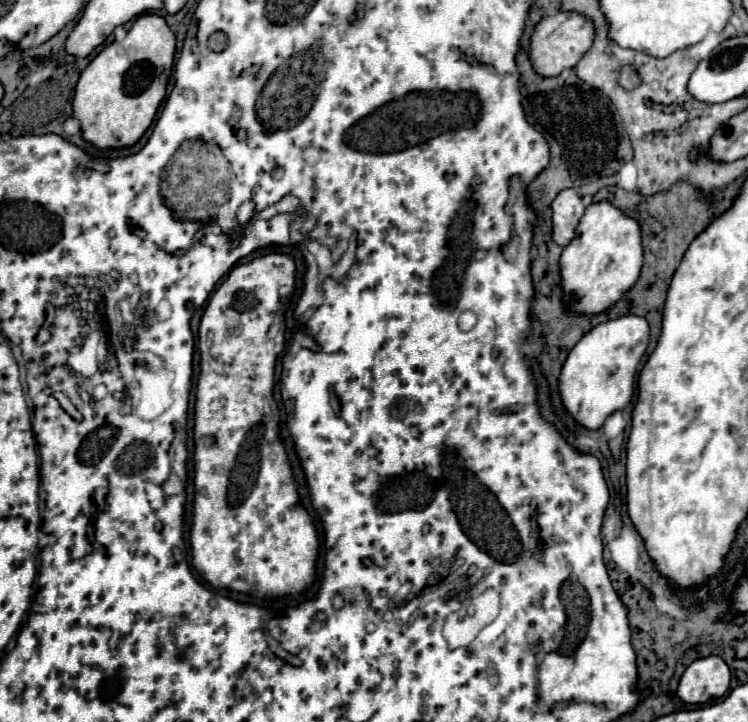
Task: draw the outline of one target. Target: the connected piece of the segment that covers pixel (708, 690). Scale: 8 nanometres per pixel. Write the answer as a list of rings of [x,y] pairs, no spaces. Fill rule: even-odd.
[[[706,656],[700,660],[694,660],[686,672],[680,678],[678,684],[678,696],[686,702],[686,704],[704,704],[712,698],[722,698],[730,688],[730,668],[728,664],[720,658],[720,656]]]

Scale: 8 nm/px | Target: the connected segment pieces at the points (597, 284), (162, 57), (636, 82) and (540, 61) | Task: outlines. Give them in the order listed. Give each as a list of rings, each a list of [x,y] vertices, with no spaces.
[[[610,202],[590,204],[582,216],[578,234],[562,248],[560,256],[560,282],[562,290],[570,294],[570,306],[578,314],[586,314],[586,318],[610,310],[636,284],[640,268],[642,240],[638,222],[624,216]]]
[[[140,16],[126,38],[108,44],[80,74],[72,100],[74,118],[80,122],[82,138],[100,150],[134,146],[150,128],[160,102],[166,96],[174,64],[176,36],[160,16]]]
[[[620,66],[620,70],[618,70],[618,84],[624,90],[636,90],[642,84],[642,78],[640,78],[638,70],[634,70],[634,66]]]
[[[558,12],[554,16],[542,18],[532,36],[530,36],[530,48],[528,56],[532,60],[532,66],[542,76],[558,76],[566,68],[574,68],[576,62],[584,56],[584,52],[592,46],[594,40],[594,28],[592,22],[576,12]]]

